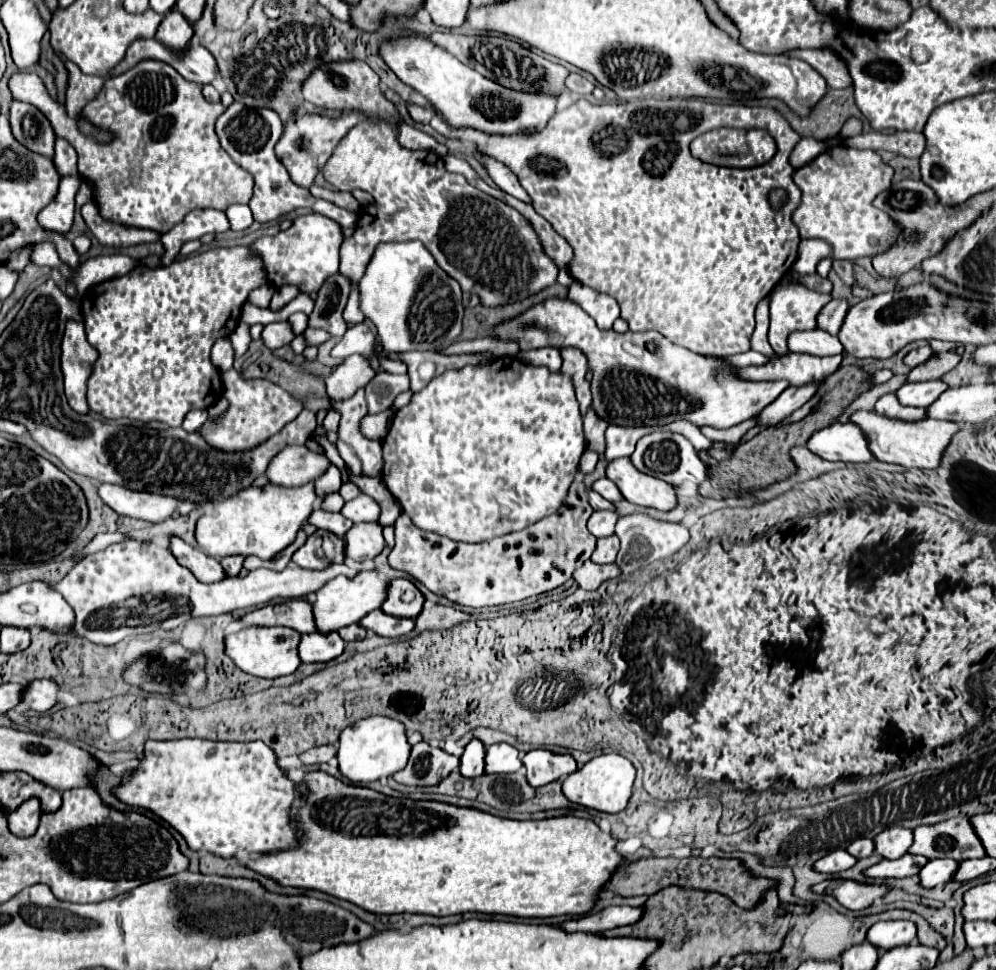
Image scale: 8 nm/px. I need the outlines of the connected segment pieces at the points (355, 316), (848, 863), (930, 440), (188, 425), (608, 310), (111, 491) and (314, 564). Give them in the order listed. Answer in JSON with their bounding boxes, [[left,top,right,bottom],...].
[[344,289,364,323],[814,849,858,873],[850,411,960,469],[182,409,208,431],[568,283,620,329],[98,485,180,521],[292,535,334,569]]

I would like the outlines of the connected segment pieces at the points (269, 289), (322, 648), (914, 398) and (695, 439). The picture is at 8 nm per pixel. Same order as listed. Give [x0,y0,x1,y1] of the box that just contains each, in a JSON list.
[[246,283,276,307],[298,633,344,663],[896,379,948,407],[658,421,712,451]]

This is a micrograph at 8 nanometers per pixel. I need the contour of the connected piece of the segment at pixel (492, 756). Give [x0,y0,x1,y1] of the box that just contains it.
[486,743,522,773]

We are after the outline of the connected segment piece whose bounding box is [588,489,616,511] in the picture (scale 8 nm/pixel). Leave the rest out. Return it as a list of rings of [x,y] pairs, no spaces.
[[[588,491],[588,499],[590,499],[590,505],[592,505],[592,509],[608,509],[608,511],[616,511],[616,507],[614,507],[614,503],[610,503],[608,499],[604,499],[602,495],[598,495],[596,491]]]

